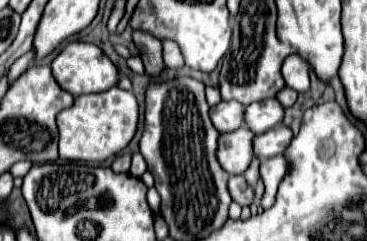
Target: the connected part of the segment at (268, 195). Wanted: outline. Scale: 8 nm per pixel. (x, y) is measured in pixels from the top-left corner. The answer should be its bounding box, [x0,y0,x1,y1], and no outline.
[260,155,288,209]

